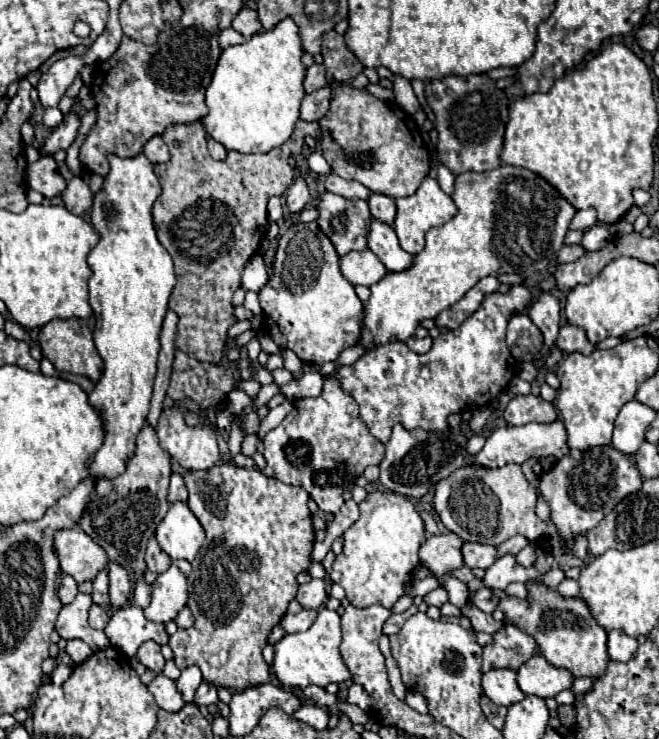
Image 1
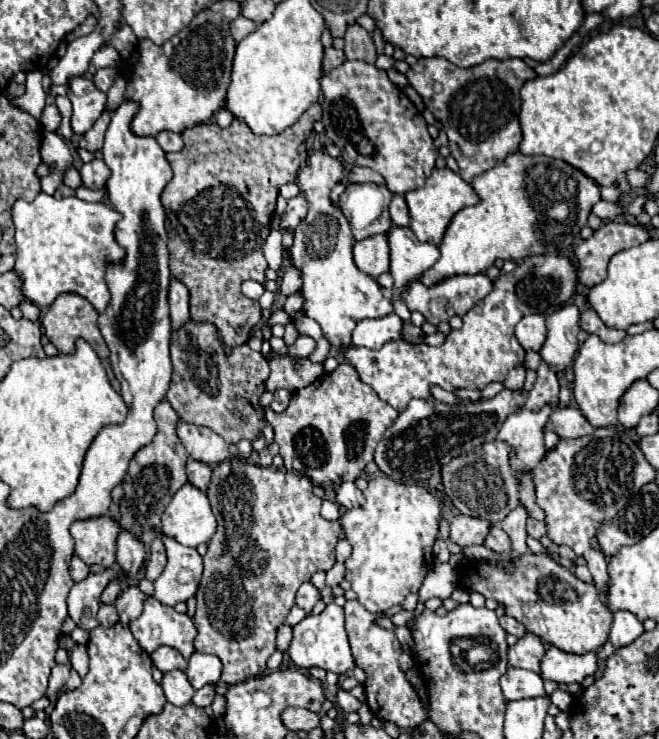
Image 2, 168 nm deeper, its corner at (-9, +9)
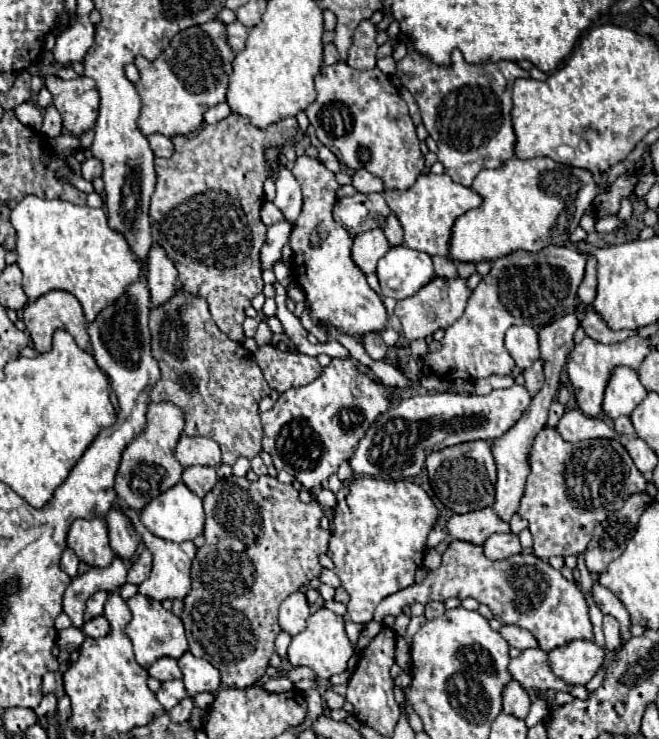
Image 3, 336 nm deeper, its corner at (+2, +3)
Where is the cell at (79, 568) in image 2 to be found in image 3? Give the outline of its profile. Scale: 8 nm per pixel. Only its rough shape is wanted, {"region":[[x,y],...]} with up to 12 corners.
{"region":[[64,549],[60,567],[76,577],[78,557],[72,549]]}

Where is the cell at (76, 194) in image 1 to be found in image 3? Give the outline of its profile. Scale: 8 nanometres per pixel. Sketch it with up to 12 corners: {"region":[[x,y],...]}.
{"region":[[86,159],[82,163],[84,179],[92,179],[102,175],[100,159]]}

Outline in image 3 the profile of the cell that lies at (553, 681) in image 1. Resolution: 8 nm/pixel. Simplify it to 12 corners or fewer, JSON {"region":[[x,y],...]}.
{"region":[[570,641],[550,651],[554,673],[586,685],[604,661],[594,641]]}

